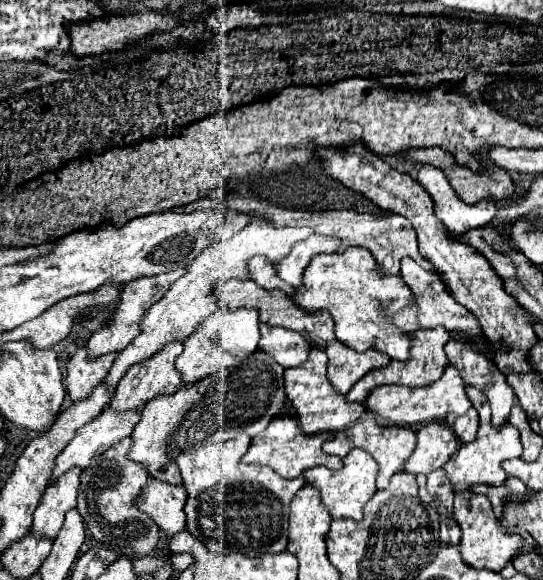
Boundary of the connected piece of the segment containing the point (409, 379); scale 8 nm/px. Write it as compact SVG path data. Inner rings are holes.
M442 327L435 329L417 330L412 338L412 346L410 346L410 356L406 362L400 360L390 360L388 366L378 368L368 372L364 378L360 378L360 382L356 382L356 386L346 394L346 398L350 402L364 402L364 398L368 396L368 390L382 386L382 384L402 384L402 386L428 386L432 382L436 382L444 370L448 368L448 358L444 354L444 346L449 341L450 334ZM434 340L436 340L436 348L434 348Z

